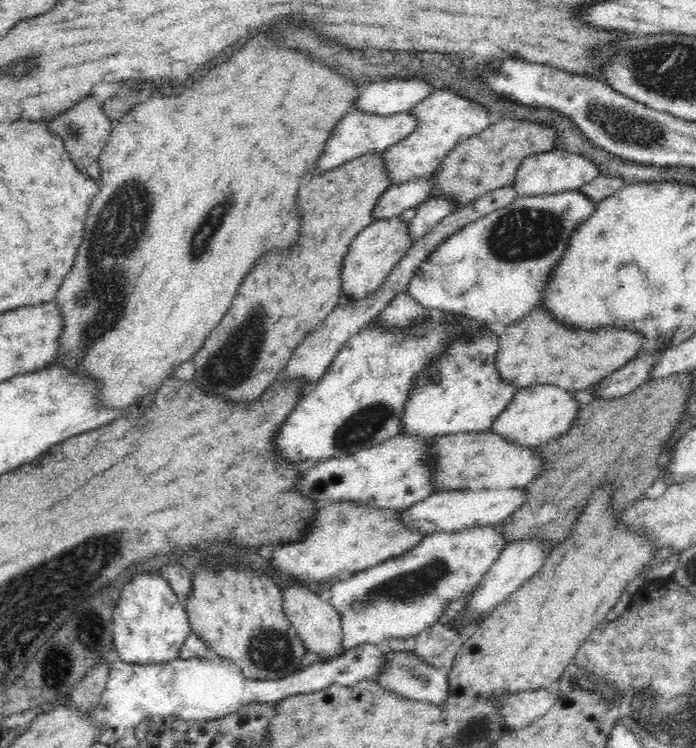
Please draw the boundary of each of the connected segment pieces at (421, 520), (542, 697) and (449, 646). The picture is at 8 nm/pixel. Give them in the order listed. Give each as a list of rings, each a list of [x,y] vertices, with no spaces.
[[[500,488],[500,490],[446,490],[415,502],[401,512],[401,522],[414,532],[432,536],[438,532],[460,532],[474,526],[493,526],[514,514],[527,499],[523,488]]]
[[[550,689],[505,695],[499,703],[507,728],[522,728],[541,718],[556,702],[559,695]]]
[[[436,622],[416,637],[408,640],[386,640],[384,646],[392,651],[416,653],[428,664],[448,672],[464,638],[465,634],[458,634],[454,628]]]

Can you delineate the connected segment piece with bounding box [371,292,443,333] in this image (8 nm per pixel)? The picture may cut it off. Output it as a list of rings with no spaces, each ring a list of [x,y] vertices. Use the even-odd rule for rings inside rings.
[[[398,293],[390,302],[389,305],[378,313],[378,316],[371,320],[378,324],[378,327],[390,331],[390,333],[402,333],[414,329],[420,322],[426,322],[428,318],[439,321],[443,315],[438,315],[419,305],[418,302],[406,293]]]

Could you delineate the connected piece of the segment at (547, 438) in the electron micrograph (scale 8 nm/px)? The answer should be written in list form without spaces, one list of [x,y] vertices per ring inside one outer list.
[[[548,383],[520,388],[514,394],[514,398],[511,398],[509,405],[497,416],[490,429],[524,448],[535,448],[553,441],[572,426],[580,410],[569,392],[570,390],[562,390]]]

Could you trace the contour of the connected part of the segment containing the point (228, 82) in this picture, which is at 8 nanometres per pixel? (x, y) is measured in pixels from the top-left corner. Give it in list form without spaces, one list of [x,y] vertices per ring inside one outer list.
[[[257,35],[258,38],[254,36],[247,42],[244,42],[238,48],[234,54],[230,54],[222,64],[218,64],[218,61],[215,62],[216,68],[212,68],[208,74],[204,75],[206,80],[200,80],[186,92],[182,92],[180,96],[166,96],[160,94],[153,94],[145,102],[138,103],[134,105],[130,112],[124,114],[117,121],[112,122],[111,134],[108,136],[108,144],[104,147],[102,154],[99,158],[100,165],[100,192],[94,196],[92,204],[90,204],[90,212],[88,212],[88,218],[86,218],[86,228],[84,228],[84,238],[82,238],[82,244],[80,244],[80,250],[76,254],[76,262],[74,262],[74,268],[70,270],[70,274],[64,278],[62,286],[58,288],[58,294],[56,294],[56,304],[60,306],[60,316],[62,316],[62,324],[64,324],[64,330],[60,334],[60,340],[58,340],[58,354],[55,356],[55,359],[48,364],[49,366],[63,366],[67,368],[70,372],[75,372],[76,374],[82,374],[82,376],[87,376],[87,378],[94,378],[97,382],[97,397],[101,400],[101,406],[106,406],[106,408],[126,408],[130,404],[136,404],[140,398],[146,398],[150,394],[154,394],[158,390],[158,386],[162,384],[162,380],[166,380],[176,366],[184,364],[191,360],[193,356],[201,349],[201,346],[204,344],[204,341],[210,335],[210,332],[220,324],[224,315],[228,312],[230,308],[230,302],[234,300],[242,280],[246,278],[246,275],[250,270],[254,269],[254,266],[258,263],[260,258],[263,258],[265,255],[268,255],[268,252],[272,250],[282,250],[282,248],[290,248],[295,245],[295,242],[298,240],[298,230],[300,230],[300,225],[302,225],[302,213],[298,209],[298,189],[300,184],[311,176],[314,173],[315,166],[317,163],[317,158],[320,156],[320,153],[324,150],[327,138],[330,136],[330,133],[334,130],[334,127],[342,120],[342,117],[350,110],[355,103],[355,100],[358,96],[359,88],[352,82],[352,80],[346,80],[344,76],[336,74],[334,70],[326,68],[320,64],[320,60],[316,58],[308,58],[306,54],[300,54],[300,52],[292,52],[292,50],[278,50],[274,48],[274,44],[270,42],[270,38],[266,36]]]

